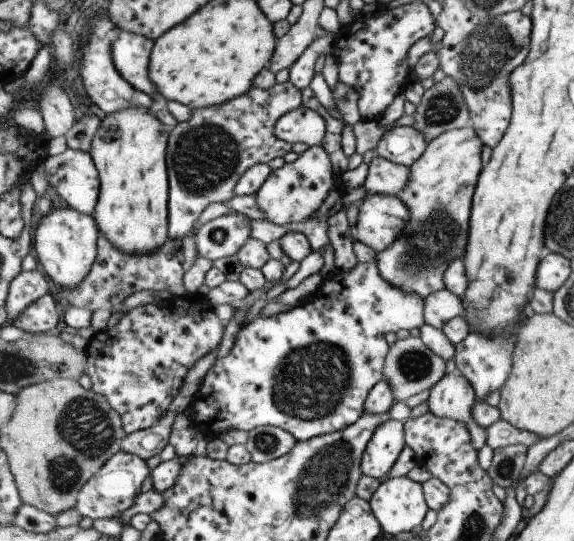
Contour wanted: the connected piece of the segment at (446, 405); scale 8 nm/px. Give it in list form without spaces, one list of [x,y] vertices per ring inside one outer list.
[[[457,371],[447,373],[432,388],[427,403],[437,416],[465,423],[472,434],[472,443],[479,450],[488,443],[488,432],[475,420],[474,408],[477,401],[474,386]]]

